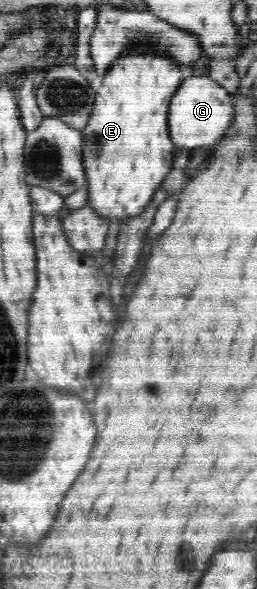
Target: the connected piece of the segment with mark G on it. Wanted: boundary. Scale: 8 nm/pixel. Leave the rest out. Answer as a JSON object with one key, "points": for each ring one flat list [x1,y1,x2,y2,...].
{"points":[[191,76,183,78,185,82,175,92,169,108,169,131,175,149,191,151,199,147,213,147,224,138,227,126,231,126,231,96,221,88,221,85,209,76]]}

